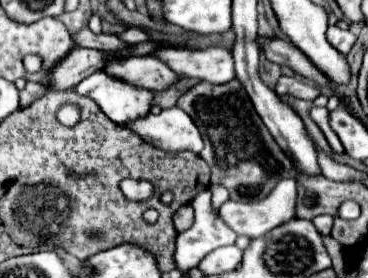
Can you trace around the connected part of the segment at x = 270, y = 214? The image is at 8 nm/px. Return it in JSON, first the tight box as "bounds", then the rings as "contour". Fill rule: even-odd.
{"bounds":[218,180,296,238],"contour":[[[280,180],[276,188],[260,202],[224,202],[218,216],[238,236],[260,238],[278,224],[294,218],[296,180]]]}

